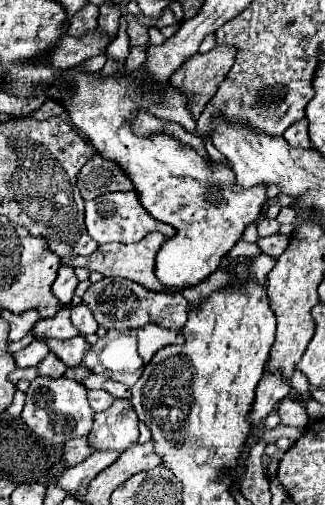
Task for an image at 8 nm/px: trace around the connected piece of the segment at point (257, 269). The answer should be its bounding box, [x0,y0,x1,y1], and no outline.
[250,255,274,281]

